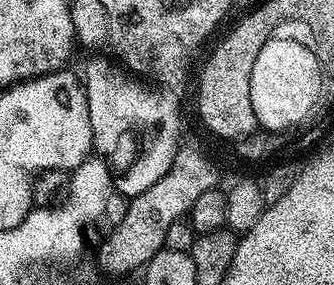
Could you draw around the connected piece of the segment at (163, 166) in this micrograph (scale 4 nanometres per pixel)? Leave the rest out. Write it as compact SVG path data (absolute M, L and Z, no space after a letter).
M89 59L85 63L83 86L91 113L93 145L96 154L109 164L116 194L126 197L151 189L171 169L171 161L182 142L181 111L176 97L144 85L149 86L126 73L116 62Z

